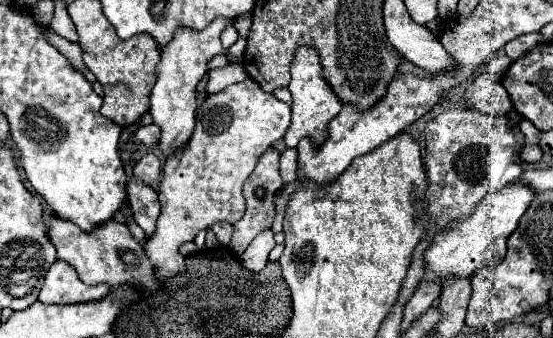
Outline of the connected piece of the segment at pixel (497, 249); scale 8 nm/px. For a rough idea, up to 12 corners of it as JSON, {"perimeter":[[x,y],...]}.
{"perimeter":[[508,183],[440,237],[424,279],[470,277],[500,263],[536,197]]}

